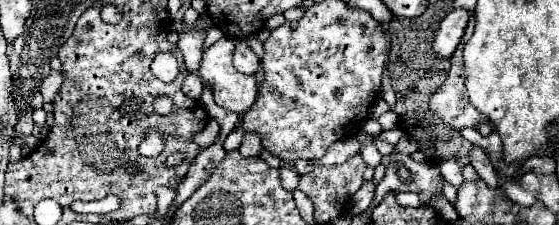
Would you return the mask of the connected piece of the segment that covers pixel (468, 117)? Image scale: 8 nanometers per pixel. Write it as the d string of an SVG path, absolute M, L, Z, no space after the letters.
M462 52L456 54L460 54L460 60L456 60L458 56L450 58L452 62L450 74L446 76L446 82L440 86L440 90L430 98L430 112L442 118L442 122L452 130L462 130L462 128L474 128L482 122L488 122L488 118L470 104L464 86Z

